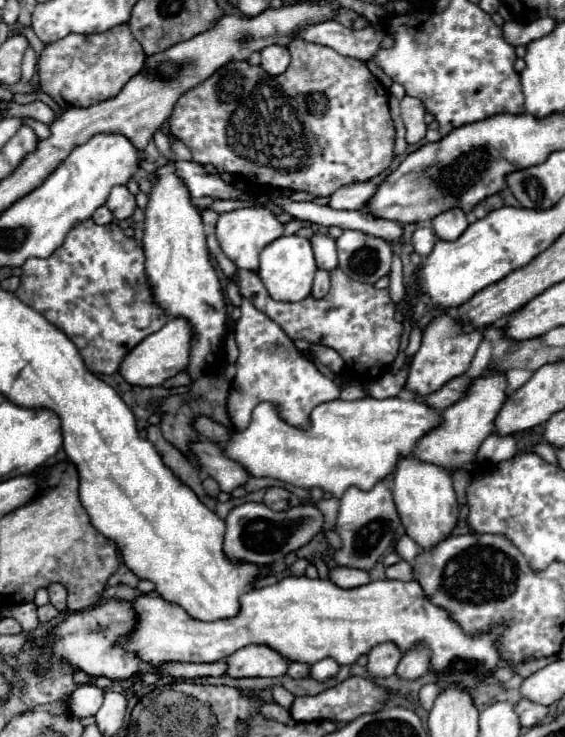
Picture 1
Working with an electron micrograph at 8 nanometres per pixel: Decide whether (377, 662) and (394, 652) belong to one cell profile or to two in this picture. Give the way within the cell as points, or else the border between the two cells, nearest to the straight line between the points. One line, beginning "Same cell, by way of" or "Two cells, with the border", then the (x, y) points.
Same cell, by way of (394, 660)

